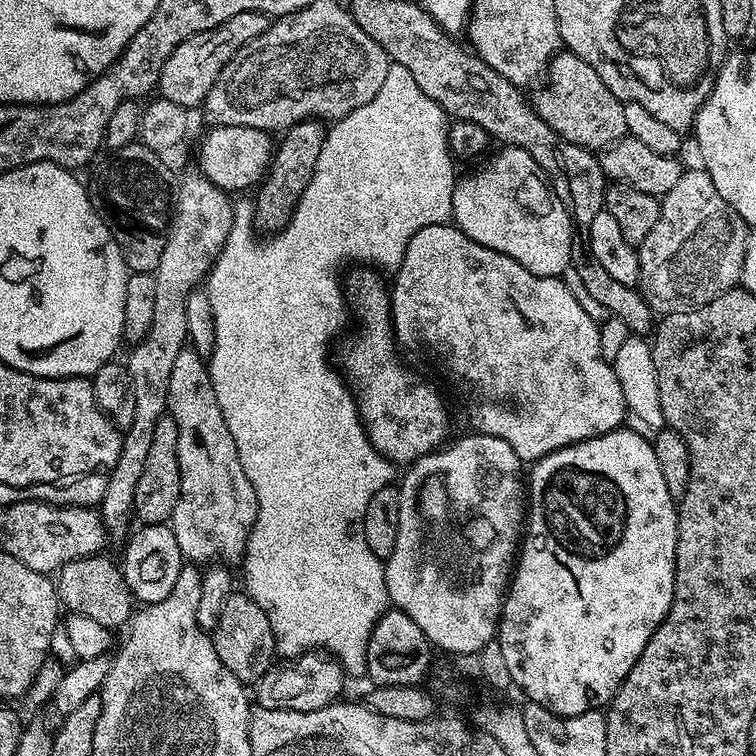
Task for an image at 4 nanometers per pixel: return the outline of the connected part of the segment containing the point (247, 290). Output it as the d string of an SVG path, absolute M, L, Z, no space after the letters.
M389 63L386 82L382 82L382 90L378 90L378 94L374 94L374 98L370 98L366 106L358 106L327 129L322 154L318 154L318 166L314 170L314 178L310 186L306 186L291 222L271 238L265 239L268 240L265 244L259 244L256 241L258 238L254 233L251 215L237 215L232 221L231 234L224 243L215 266L206 277L206 291L213 307L216 331L216 344L207 361L208 376L212 379L214 394L218 394L218 406L222 406L222 418L226 418L230 434L234 434L234 446L238 446L238 458L242 462L242 470L246 470L246 478L250 478L254 494L258 498L258 514L252 524L242 557L243 591L254 602L258 602L266 618L270 618L270 630L274 634L276 650L281 657L303 656L309 650L321 648L325 653L331 654L348 674L364 672L366 646L370 642L370 634L390 608L384 577L385 561L379 560L374 550L370 550L370 545L366 543L364 515L366 502L370 502L370 498L374 498L378 490L393 483L394 465L391 460L378 454L378 450L374 450L374 446L368 441L368 434L364 431L364 424L360 420L360 411L356 408L355 399L347 383L333 365L333 369L328 365L328 343L340 328L340 311L346 308L346 296L342 291L341 277L340 280L336 277L336 268L342 267L347 260L356 260L352 262L377 260L381 264L379 265L381 269L395 270L400 267L410 238L418 234L422 226L446 224L452 220L452 199L458 171L456 172L457 165L454 163L453 154L448 149L449 127L450 120L445 116L442 106L438 106L434 98L426 98L426 94L422 94L422 89L418 87L418 82L414 82L410 70L406 70L406 66Z

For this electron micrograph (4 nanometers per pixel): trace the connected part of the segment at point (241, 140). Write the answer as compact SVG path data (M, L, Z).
M218 124L207 130L209 132L205 134L204 141L200 144L199 171L202 175L210 182L214 182L214 186L218 186L229 194L259 185L267 173L269 164L272 163L273 137L260 128L246 126Z

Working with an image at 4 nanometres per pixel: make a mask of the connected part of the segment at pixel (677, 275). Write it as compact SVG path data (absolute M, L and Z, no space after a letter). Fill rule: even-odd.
M696 166L693 172L681 171L678 183L660 200L660 213L658 222L654 222L654 230L650 230L650 234L646 234L644 241L638 245L640 295L656 314L688 312L709 304L741 283L749 231L749 224L725 202L718 190L714 190L714 182L703 167Z

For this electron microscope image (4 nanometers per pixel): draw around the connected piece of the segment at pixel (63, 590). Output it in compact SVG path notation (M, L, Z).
M104 555L83 556L63 564L54 576L56 594L69 613L94 618L98 626L109 630L123 629L132 619L134 593L121 565Z

